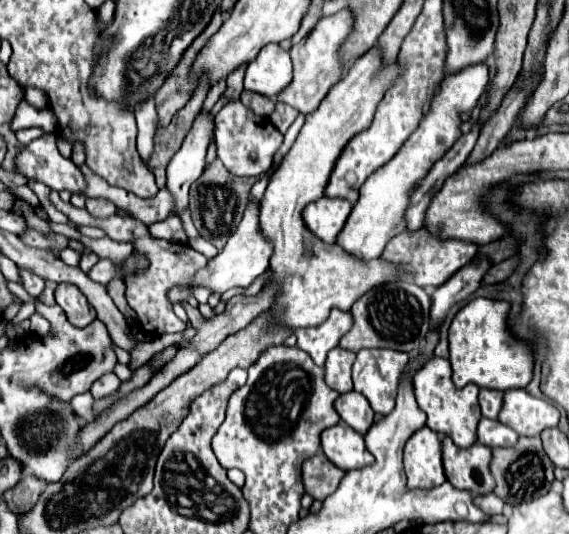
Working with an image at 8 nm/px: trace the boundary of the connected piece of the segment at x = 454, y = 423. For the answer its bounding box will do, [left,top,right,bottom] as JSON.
[413,358,481,448]

